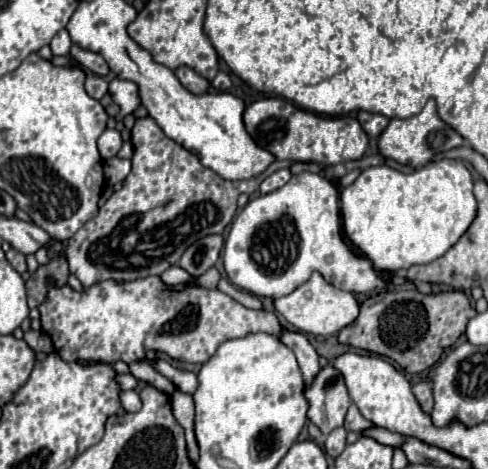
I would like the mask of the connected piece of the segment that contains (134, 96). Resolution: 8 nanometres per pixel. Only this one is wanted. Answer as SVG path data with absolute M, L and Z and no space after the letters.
M114 78L114 80L110 82L110 96L112 96L112 100L120 106L120 114L122 114L122 116L134 112L136 106L140 104L138 88L136 88L134 82L128 82L128 80Z

